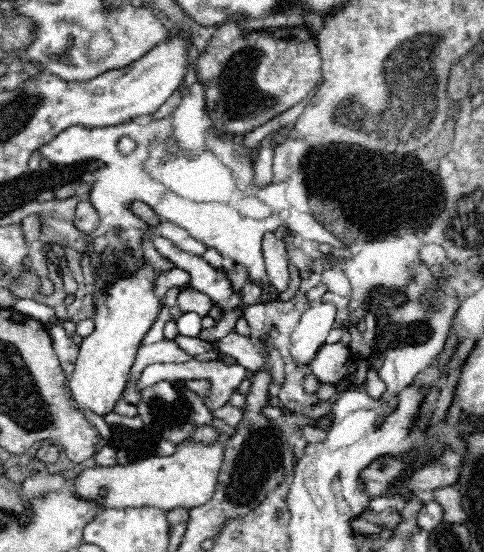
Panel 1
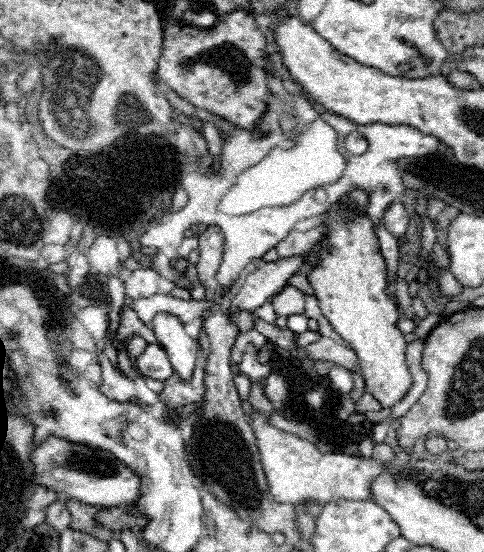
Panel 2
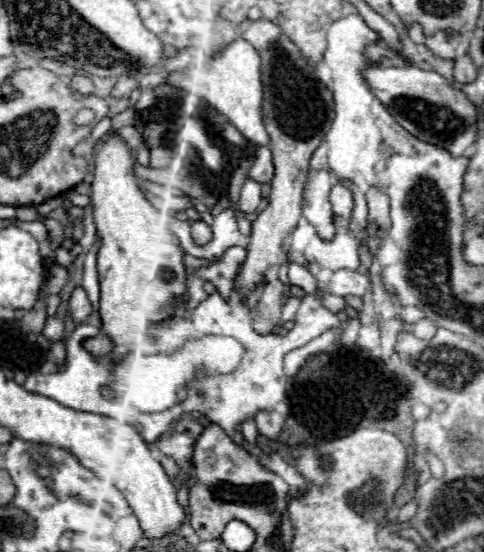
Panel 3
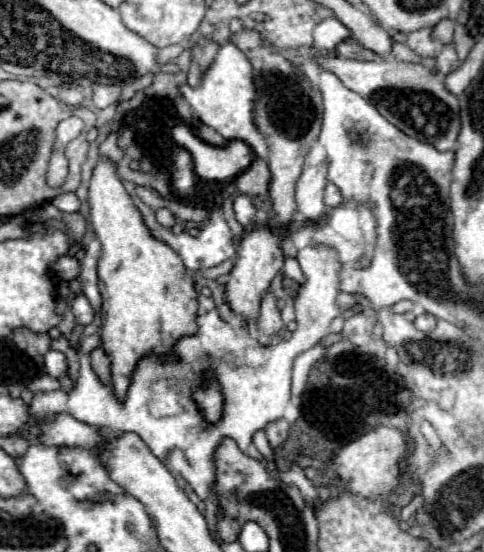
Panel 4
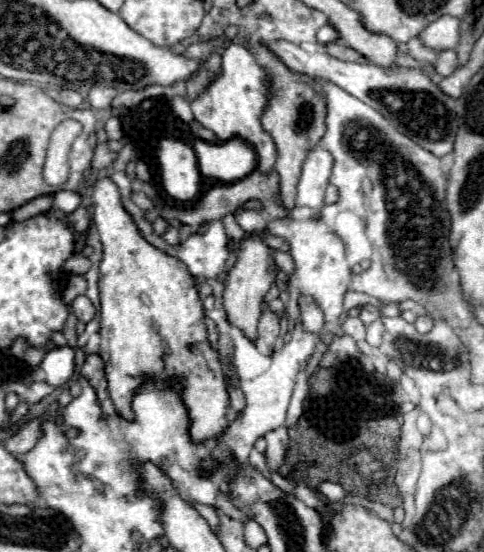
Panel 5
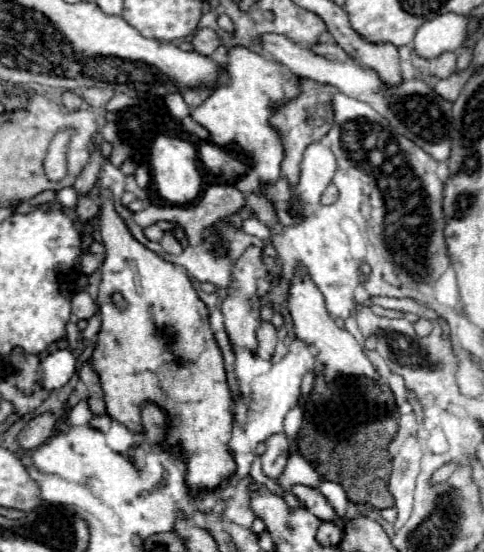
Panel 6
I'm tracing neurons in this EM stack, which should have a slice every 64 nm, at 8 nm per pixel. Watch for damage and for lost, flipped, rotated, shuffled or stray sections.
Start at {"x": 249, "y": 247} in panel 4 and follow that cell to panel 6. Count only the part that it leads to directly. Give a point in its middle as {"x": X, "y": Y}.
{"x": 249, "y": 282}

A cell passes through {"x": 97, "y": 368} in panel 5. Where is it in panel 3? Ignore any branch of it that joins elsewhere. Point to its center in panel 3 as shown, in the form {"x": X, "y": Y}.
{"x": 101, "y": 346}

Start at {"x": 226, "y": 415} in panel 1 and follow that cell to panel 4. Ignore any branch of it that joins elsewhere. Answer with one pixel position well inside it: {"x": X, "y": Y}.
{"x": 256, "y": 181}

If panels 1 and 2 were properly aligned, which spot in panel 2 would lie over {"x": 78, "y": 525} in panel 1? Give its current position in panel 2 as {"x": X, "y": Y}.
{"x": 409, "y": 523}

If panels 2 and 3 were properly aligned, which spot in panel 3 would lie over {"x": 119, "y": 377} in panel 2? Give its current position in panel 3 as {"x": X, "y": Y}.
{"x": 381, "y": 194}

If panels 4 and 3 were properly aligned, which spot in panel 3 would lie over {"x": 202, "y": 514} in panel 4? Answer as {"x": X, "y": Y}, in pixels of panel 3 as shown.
{"x": 185, "y": 506}

